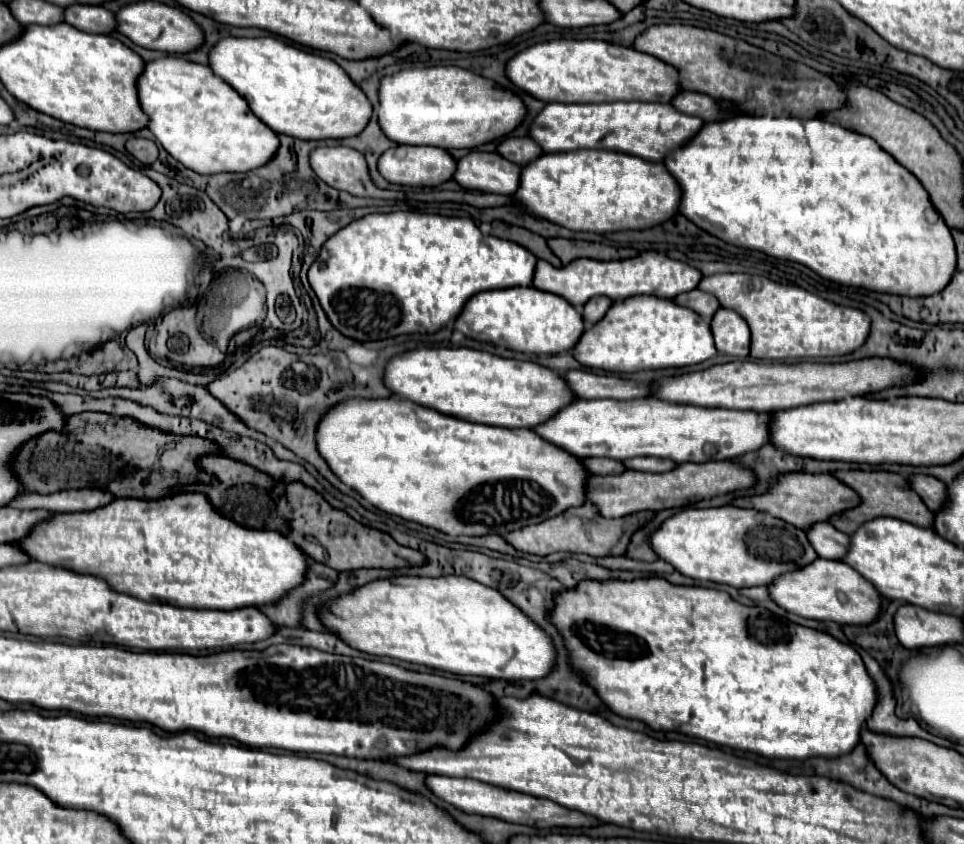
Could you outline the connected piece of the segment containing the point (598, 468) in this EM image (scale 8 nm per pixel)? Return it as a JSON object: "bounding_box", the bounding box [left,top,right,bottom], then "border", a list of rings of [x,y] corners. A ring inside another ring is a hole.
{"bounding_box":[581,458,625,474],"border":[[[583,458],[581,466],[589,474],[621,474],[625,472],[625,466],[613,458]]]}

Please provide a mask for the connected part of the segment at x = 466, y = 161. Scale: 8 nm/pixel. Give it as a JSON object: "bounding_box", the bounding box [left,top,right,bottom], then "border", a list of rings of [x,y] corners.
{"bounding_box":[453,150,521,196],"border":[[[471,150],[469,154],[457,158],[453,178],[467,190],[509,196],[519,186],[519,172],[521,166],[501,158],[495,152]]]}

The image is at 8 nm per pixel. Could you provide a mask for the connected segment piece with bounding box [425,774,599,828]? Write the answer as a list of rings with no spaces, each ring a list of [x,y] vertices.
[[[429,774],[425,778],[425,786],[443,802],[455,806],[461,812],[467,814],[481,814],[481,816],[493,816],[501,818],[507,822],[517,822],[517,824],[527,824],[535,828],[551,828],[551,826],[595,826],[599,820],[587,818],[585,814],[577,810],[565,810],[563,806],[557,806],[555,802],[549,802],[545,798],[533,798],[529,794],[517,794],[515,790],[505,790],[499,786],[491,786],[485,782],[477,782],[471,778],[449,778],[449,776],[433,776]]]

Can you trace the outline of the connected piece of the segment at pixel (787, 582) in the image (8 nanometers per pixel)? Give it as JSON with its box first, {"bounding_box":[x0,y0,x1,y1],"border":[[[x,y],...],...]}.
{"bounding_box":[769,558,881,624],"border":[[[817,558],[805,568],[779,574],[769,584],[771,600],[783,610],[811,620],[833,620],[839,624],[869,624],[877,618],[881,606],[881,594],[861,578],[855,570],[849,570],[843,562]]]}

